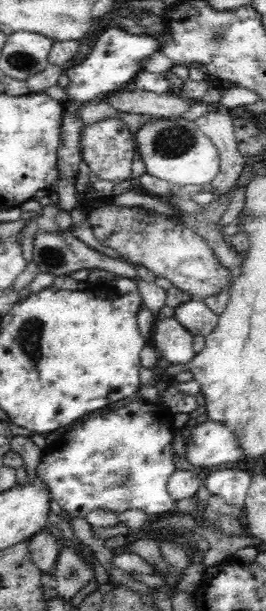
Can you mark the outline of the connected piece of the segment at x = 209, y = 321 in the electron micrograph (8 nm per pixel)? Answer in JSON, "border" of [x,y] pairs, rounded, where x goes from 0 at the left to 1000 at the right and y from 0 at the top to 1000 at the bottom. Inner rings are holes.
{"border":[[[744,489],[684,496],[658,504],[654,520],[673,524],[726,548],[782,550],[816,532],[823,516]]]}

